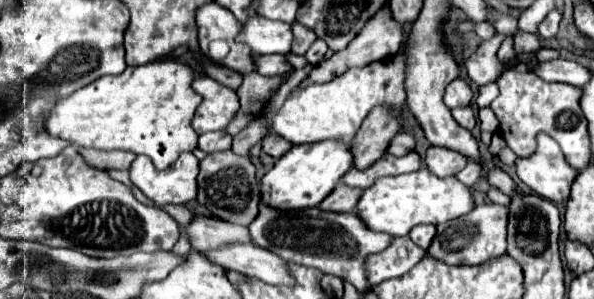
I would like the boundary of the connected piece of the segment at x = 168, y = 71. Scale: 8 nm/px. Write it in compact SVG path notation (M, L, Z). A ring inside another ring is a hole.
M151 61L145 65L127 67L117 77L105 75L75 91L67 99L59 101L47 121L47 131L51 131L51 135L59 135L61 139L71 141L77 147L95 147L105 151L121 149L135 155L147 155L157 169L167 169L177 161L181 153L193 151L197 145L197 133L191 127L191 119L203 97L191 87L193 77L195 71L189 65L177 61Z

